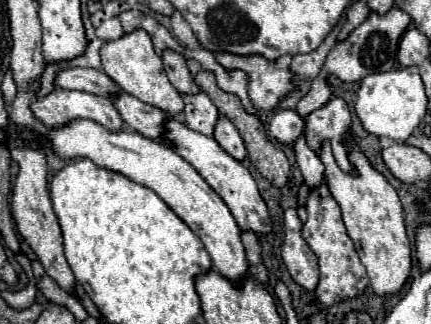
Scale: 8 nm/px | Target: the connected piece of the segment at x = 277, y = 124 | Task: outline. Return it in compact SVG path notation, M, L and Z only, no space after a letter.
M285 109L285 111L277 111L275 117L271 119L271 127L269 133L273 139L277 139L283 145L295 145L295 141L301 137L303 133L303 119L297 115L297 111Z

